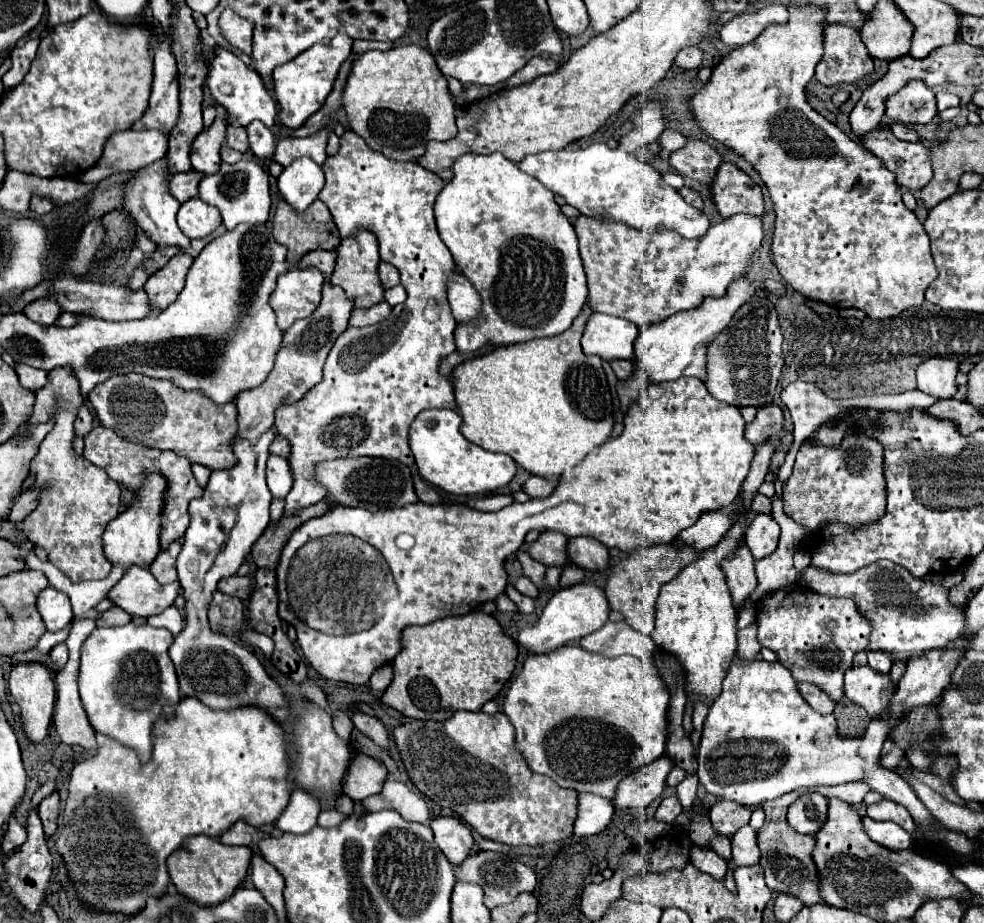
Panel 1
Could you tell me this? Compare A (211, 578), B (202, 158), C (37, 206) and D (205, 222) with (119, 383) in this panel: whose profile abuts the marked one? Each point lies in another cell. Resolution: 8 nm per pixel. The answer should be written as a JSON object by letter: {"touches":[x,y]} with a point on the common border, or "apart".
{"A":{"touches":[235,457]},"B":"apart","C":"apart","D":"apart"}

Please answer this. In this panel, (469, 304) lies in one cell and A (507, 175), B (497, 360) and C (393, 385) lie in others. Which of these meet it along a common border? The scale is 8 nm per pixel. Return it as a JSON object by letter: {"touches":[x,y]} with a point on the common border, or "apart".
{"A":{"touches":[479,297]},"B":"apart","C":{"touches":[447,298]}}

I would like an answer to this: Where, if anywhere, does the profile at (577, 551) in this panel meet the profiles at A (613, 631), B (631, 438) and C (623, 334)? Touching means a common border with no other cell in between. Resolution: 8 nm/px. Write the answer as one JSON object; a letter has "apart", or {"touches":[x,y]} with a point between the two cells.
{"A":"apart","B":{"touches":[592,538]},"C":"apart"}

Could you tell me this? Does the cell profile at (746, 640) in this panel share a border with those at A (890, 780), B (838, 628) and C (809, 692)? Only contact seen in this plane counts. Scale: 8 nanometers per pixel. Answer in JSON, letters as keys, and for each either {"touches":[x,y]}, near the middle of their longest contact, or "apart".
{"A":{"touches":[745,658]},"B":{"touches":[756,634]},"C":"apart"}

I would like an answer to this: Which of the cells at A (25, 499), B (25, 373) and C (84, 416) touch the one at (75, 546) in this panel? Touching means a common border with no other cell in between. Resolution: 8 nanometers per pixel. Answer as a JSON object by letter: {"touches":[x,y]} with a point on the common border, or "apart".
{"A":{"touches":[36,505]},"B":{"touches":[44,385]},"C":{"touches":[75,419]}}

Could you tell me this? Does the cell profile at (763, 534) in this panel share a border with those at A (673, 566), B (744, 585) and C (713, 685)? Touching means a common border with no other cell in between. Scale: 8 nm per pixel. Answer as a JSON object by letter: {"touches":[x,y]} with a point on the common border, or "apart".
{"A":"apart","B":{"touches":[750,551]},"C":{"touches":[745,531]}}

